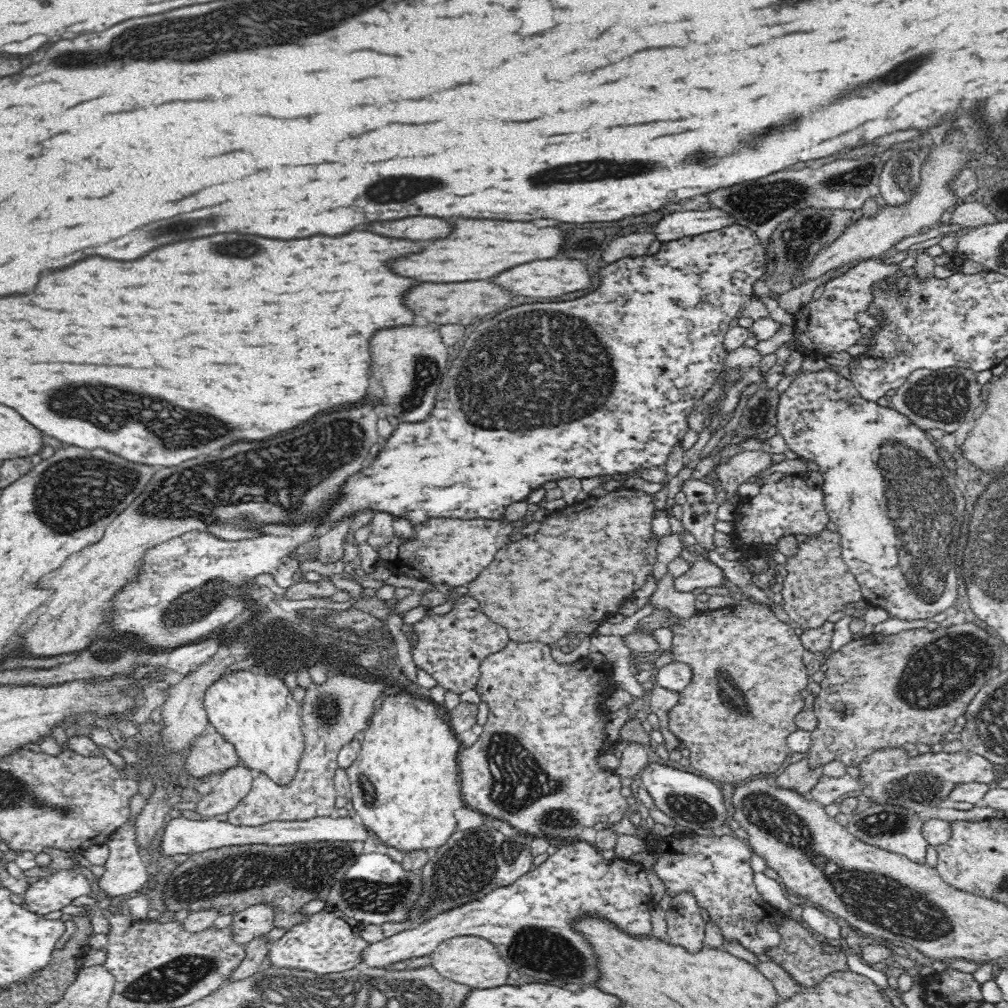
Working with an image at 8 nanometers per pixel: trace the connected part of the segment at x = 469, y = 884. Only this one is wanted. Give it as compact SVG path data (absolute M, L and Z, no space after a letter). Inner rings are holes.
M497 818L470 830L454 831L446 844L435 850L434 856L421 868L422 892L416 904L409 910L409 921L384 924L384 936L413 930L420 922L426 922L436 914L478 900L498 887L514 884L518 878L534 868L531 840L532 835L526 835L514 829L509 822Z

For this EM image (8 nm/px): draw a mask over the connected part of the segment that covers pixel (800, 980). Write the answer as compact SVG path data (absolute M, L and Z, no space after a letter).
M785 917L784 920L776 920L774 924L773 930L780 934L780 944L774 948L766 948L764 955L768 956L770 961L782 966L784 971L802 987L802 990L816 986L828 974L849 970L846 963L846 951L827 948L823 943L816 941L813 932L802 923Z

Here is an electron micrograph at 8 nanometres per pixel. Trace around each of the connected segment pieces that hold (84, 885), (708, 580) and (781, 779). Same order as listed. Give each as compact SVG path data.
M77 869L52 871L47 877L42 877L37 882L30 883L23 894L24 906L39 915L56 912L71 904L79 896L91 896L96 894L96 883L88 881L88 878Z
M702 548L690 560L689 570L682 576L674 579L674 589L678 592L690 592L694 588L710 588L725 586L728 580L720 567L715 565Z
M806 756L797 762L788 764L773 782L780 788L791 789L803 795L815 786L818 776L822 775L823 767L814 766L814 768L811 768Z

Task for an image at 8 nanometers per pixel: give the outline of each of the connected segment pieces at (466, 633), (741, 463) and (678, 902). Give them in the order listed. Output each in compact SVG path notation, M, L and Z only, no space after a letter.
M467 595L455 600L453 609L443 616L424 616L411 628L403 625L405 633L418 632L418 644L413 646L412 656L416 666L426 671L436 683L446 691L461 695L474 689L479 680L479 666L482 662L510 642L510 637L503 626L492 622L482 612L478 601Z
M766 449L760 451L744 451L735 454L732 458L718 464L714 472L721 482L722 488L728 492L728 498L732 498L740 484L746 483L748 478L760 473L772 464L771 452Z
M684 890L672 897L671 910L666 910L668 924L666 939L674 946L683 946L690 952L696 952L705 945L705 922L696 897Z

